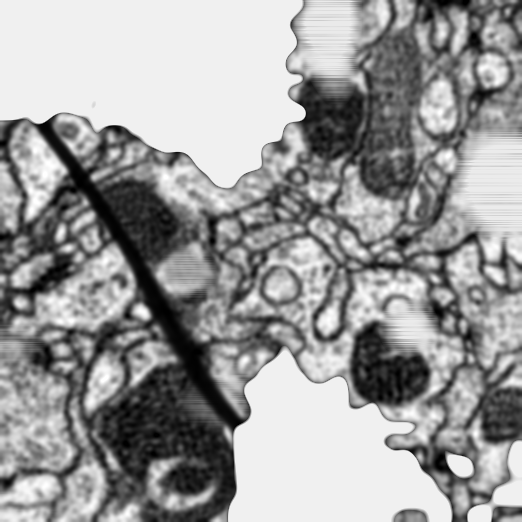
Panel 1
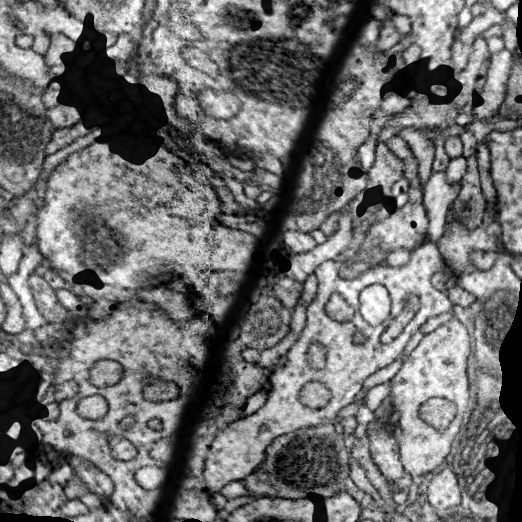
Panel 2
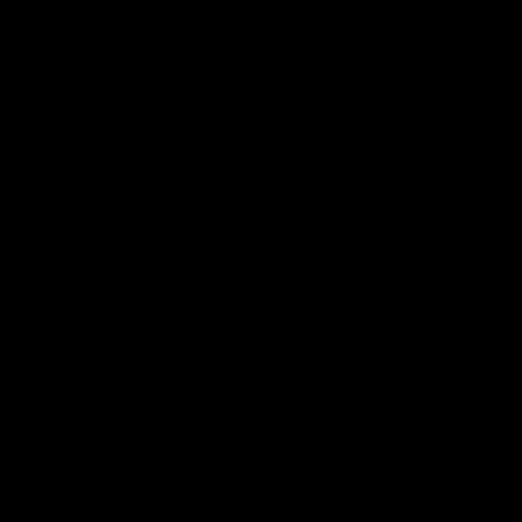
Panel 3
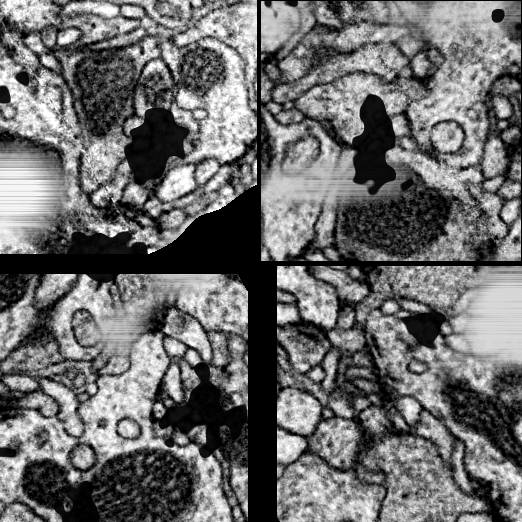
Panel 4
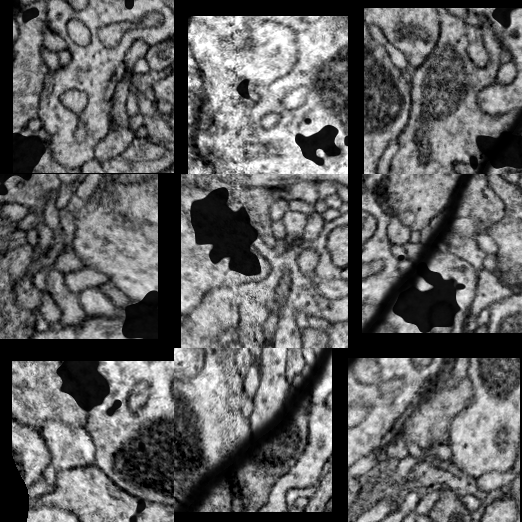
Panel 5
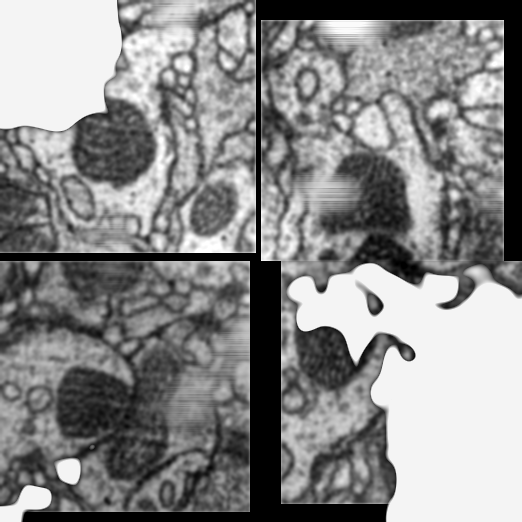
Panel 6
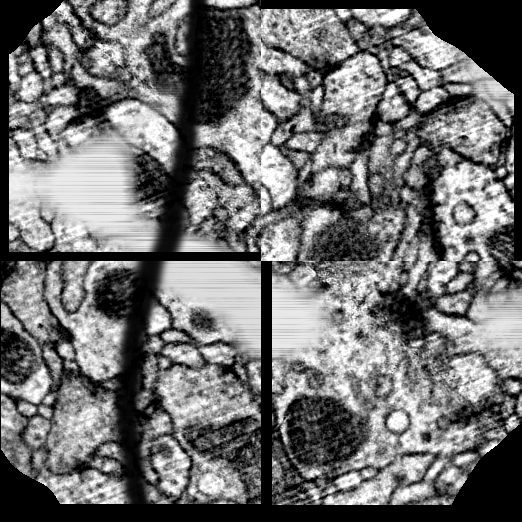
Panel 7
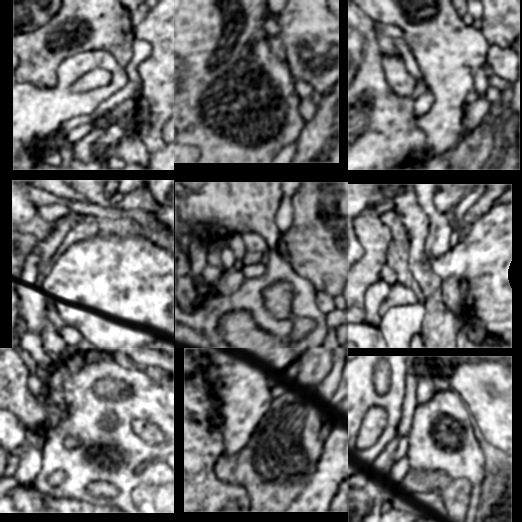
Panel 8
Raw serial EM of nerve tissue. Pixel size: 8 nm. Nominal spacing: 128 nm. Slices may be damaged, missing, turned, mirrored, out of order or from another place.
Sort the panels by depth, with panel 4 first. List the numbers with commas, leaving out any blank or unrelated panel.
4, 6, 1, 7, 5, 8, 2

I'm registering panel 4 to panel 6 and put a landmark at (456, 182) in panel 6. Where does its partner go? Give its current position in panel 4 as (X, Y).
(36, 53)

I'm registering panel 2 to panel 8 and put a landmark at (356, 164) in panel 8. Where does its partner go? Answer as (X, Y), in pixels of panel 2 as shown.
(357, 105)

